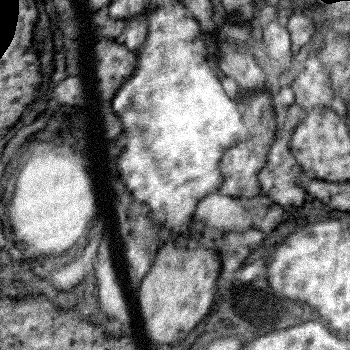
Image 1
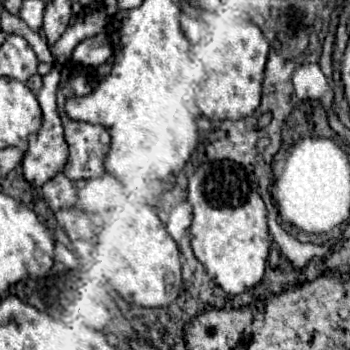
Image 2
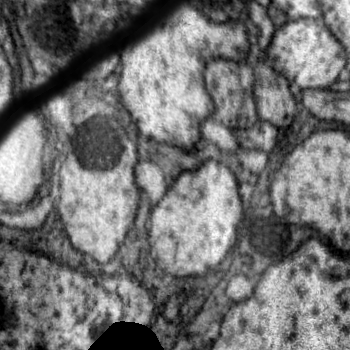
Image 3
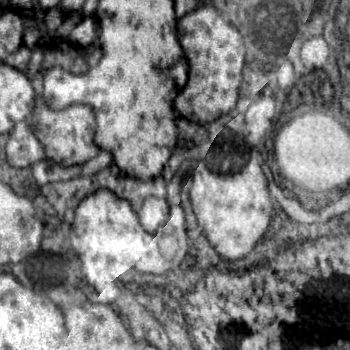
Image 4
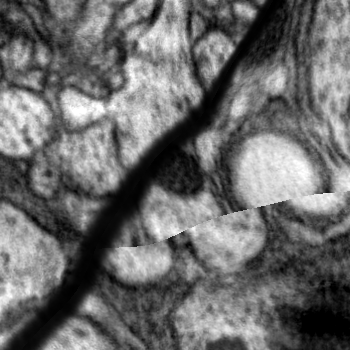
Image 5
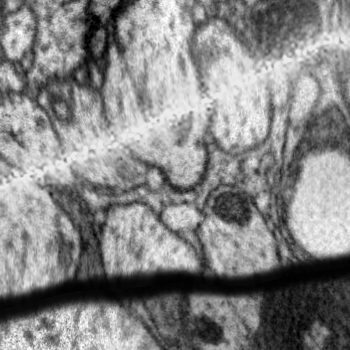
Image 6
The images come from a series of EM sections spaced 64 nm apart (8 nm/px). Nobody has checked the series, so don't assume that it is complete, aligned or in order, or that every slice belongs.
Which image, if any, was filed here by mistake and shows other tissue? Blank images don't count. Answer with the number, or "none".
none

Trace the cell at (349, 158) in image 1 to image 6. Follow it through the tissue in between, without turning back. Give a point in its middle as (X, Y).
(24, 134)

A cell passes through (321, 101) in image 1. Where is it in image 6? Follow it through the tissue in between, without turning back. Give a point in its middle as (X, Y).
(17, 33)

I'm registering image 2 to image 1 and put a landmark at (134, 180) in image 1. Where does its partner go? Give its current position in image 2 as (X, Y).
(184, 151)

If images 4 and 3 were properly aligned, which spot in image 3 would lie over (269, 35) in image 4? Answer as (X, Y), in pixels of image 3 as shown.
(59, 38)

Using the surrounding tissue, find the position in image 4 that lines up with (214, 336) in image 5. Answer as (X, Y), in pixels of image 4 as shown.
(224, 320)

